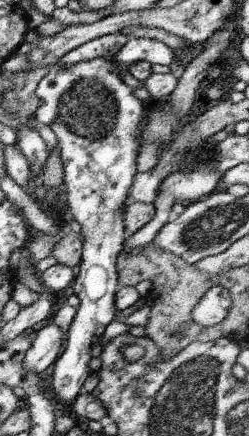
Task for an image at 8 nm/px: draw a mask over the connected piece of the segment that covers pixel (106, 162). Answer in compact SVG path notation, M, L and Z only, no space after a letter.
M103 57L79 61L69 66L49 65L47 74L37 83L34 93L37 108L33 117L38 123L47 125L57 139L61 186L65 192L67 217L73 219L81 240L79 271L70 285L73 294L79 300L79 306L69 325L62 351L53 363L53 373L51 373L50 389L57 406L62 408L70 405L79 394L79 389L91 373L87 365L91 359L89 349L97 343L99 337L103 336L105 327L115 319L113 299L118 291L116 257L125 241L122 215L125 206L128 205L128 192L136 175L135 155L139 149L137 133L141 129L141 123L144 123L147 104L133 97L132 89L119 80L111 61Z

